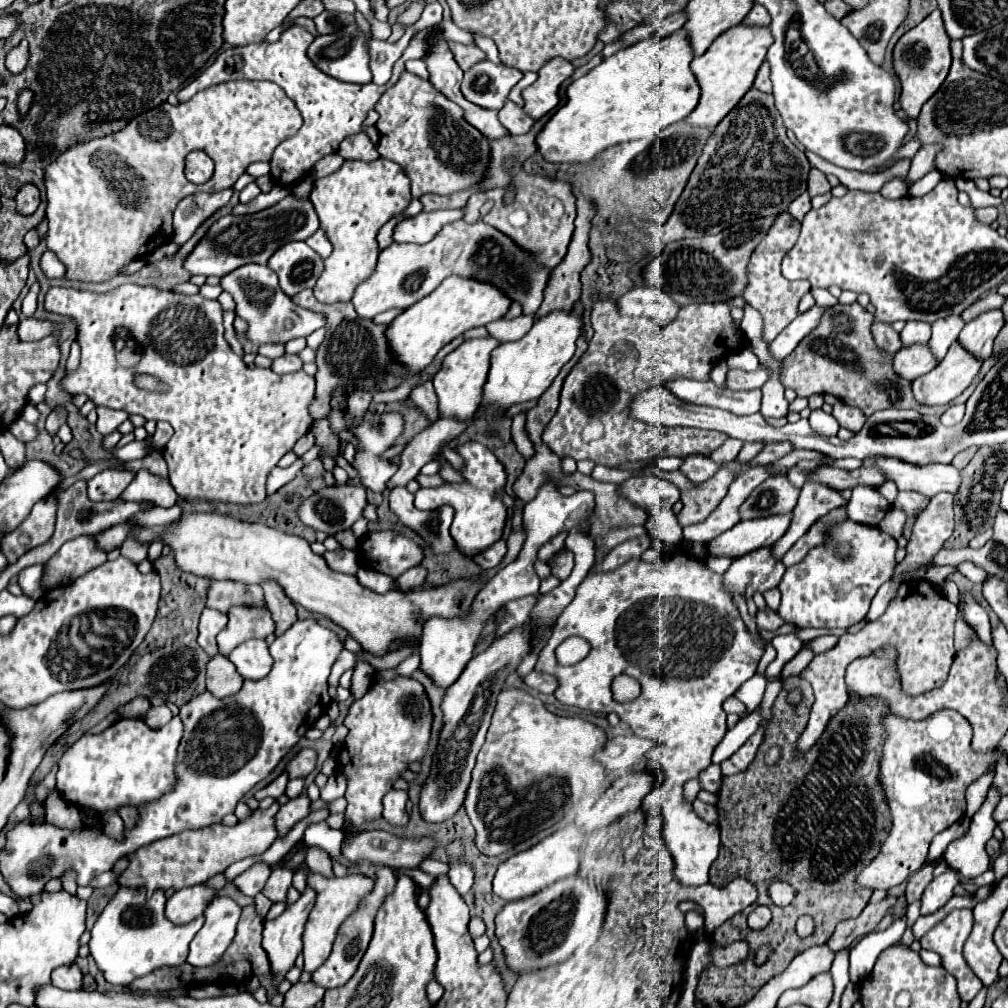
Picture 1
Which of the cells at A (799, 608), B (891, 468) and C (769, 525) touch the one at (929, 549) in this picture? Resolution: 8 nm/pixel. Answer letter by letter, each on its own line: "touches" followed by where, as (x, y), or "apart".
A: touches (894, 570)
B: touches (943, 491)
C: apart

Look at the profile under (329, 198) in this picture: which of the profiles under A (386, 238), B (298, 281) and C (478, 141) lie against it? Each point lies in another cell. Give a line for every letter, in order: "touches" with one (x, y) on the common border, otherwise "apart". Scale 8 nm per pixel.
A: touches (380, 230)
B: touches (320, 274)
C: touches (402, 169)

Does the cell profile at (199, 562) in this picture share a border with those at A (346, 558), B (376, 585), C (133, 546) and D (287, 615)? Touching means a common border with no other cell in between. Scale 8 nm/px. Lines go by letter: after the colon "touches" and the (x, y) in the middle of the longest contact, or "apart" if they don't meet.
A: touches (332, 569)
B: touches (372, 589)
C: touches (136, 541)
D: touches (282, 589)

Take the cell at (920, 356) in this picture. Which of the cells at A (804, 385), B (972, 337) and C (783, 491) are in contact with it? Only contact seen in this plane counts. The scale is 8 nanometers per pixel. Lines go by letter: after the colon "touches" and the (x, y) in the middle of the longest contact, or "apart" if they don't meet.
A: touches (897, 373)
B: apart
C: apart

